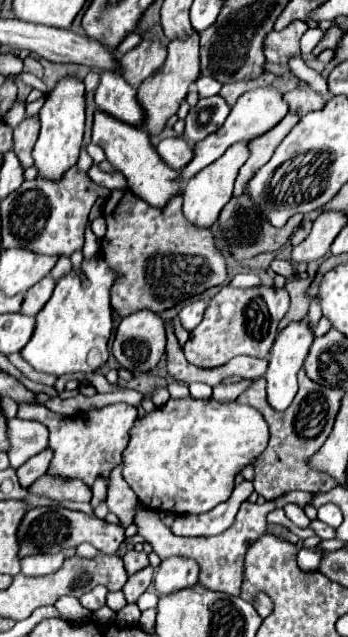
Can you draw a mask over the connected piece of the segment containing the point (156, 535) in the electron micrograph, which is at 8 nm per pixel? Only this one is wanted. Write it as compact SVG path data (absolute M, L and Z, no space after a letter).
M287 492L275 500L257 504L257 502L249 502L245 500L237 512L235 522L219 536L209 536L209 538L187 538L187 536L177 536L171 532L169 526L165 526L157 516L153 522L153 516L149 510L143 510L135 516L135 524L139 526L139 534L151 542L153 550L159 554L161 560L171 558L171 556L183 556L183 558L191 558L199 564L199 584L215 590L215 592L225 592L231 596L237 596L241 590L241 580L243 580L243 556L245 556L245 548L249 548L249 544L265 534L265 516L275 510L275 508L283 508L287 502L297 502L299 506L305 506L307 502L311 502L309 492Z

